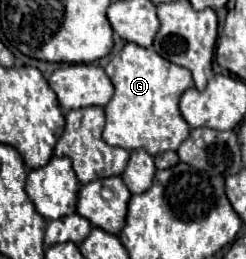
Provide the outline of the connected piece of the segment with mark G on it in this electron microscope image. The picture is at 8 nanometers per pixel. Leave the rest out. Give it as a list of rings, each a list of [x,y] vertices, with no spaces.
[[[126,43],[124,49],[106,65],[106,75],[114,85],[114,97],[104,107],[104,141],[126,151],[146,149],[150,155],[176,151],[190,133],[188,123],[180,115],[178,101],[180,95],[192,87],[192,73],[162,59],[152,49],[140,47],[136,43]]]

